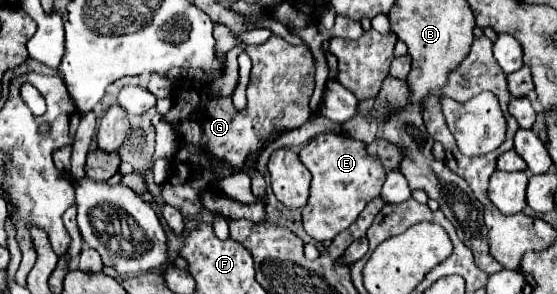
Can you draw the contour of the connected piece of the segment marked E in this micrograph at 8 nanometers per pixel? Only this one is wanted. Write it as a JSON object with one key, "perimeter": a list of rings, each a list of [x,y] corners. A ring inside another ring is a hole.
{"perimeter":[[[318,134],[298,154],[310,170],[310,198],[302,208],[304,230],[318,242],[332,240],[342,230],[350,228],[366,204],[380,196],[386,172],[376,154],[368,154],[366,144],[342,134]]]}

